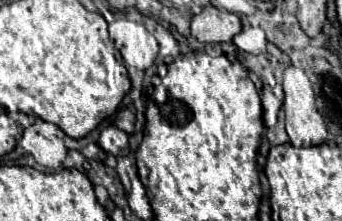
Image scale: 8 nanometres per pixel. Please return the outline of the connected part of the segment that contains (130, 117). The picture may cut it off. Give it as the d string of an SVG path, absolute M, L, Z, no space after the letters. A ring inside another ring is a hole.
M121 108L115 116L115 126L127 134L133 134L135 130L135 114L129 108Z

